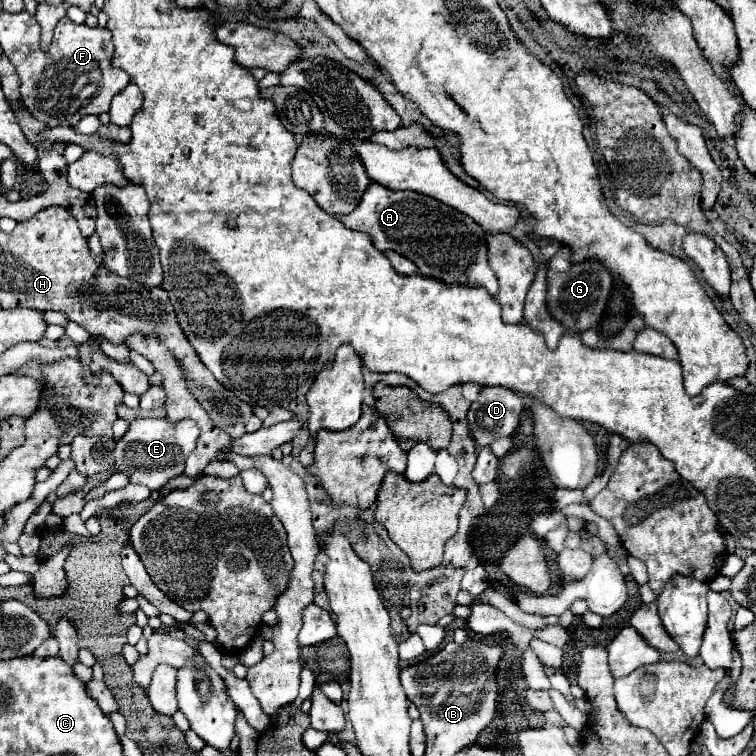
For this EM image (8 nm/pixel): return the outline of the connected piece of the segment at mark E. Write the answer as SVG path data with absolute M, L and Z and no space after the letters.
M140 418L130 422L124 438L116 442L114 458L116 472L124 472L132 484L148 486L150 490L160 490L172 478L184 472L184 464L188 454L196 448L198 428L192 420L182 420L180 424L172 424L166 418Z

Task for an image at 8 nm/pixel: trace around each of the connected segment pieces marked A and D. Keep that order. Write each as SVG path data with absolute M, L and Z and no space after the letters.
M372 182L358 206L350 214L340 214L336 218L350 230L366 232L378 250L396 250L402 256L408 256L424 276L468 286L484 286L492 296L498 292L498 280L488 266L486 232L472 222L472 218L438 200L414 190L392 190Z
M482 386L468 410L468 426L478 446L488 446L500 436L510 436L522 414L522 396L506 386Z

